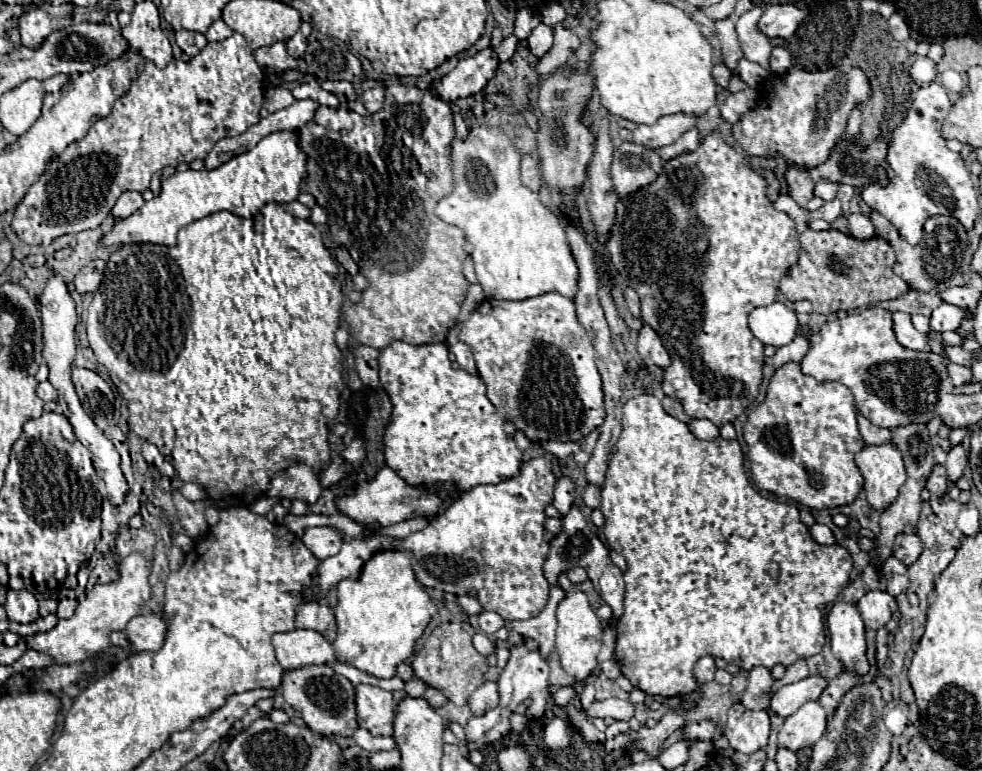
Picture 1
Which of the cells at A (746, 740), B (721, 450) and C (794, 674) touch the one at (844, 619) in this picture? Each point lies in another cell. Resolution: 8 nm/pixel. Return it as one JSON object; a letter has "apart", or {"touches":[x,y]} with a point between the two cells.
{"A":"apart","B":{"touches":[825,629]},"C":"apart"}

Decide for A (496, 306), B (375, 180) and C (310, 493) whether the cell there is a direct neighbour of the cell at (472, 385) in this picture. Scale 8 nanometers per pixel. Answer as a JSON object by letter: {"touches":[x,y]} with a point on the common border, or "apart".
{"A":{"touches":[489,398]},"B":{"touches":[411,344]},"C":"apart"}

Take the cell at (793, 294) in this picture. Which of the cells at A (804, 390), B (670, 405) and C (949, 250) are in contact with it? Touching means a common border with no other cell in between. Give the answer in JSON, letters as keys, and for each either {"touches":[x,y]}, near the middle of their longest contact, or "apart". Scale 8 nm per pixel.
{"A":"apart","B":"apart","C":{"touches":[895,260]}}

